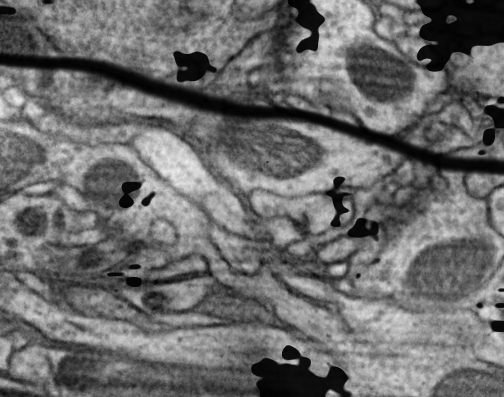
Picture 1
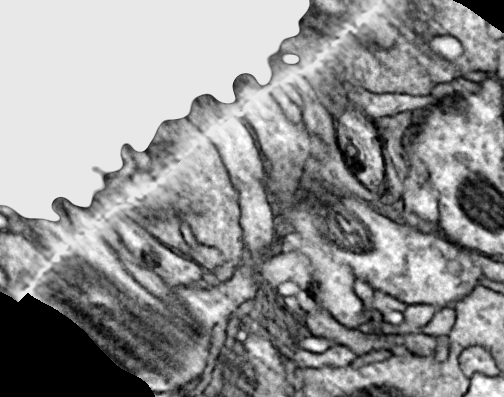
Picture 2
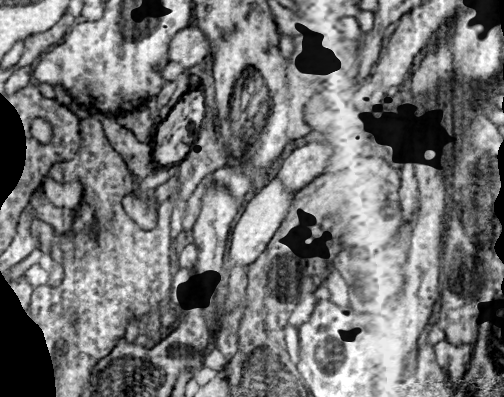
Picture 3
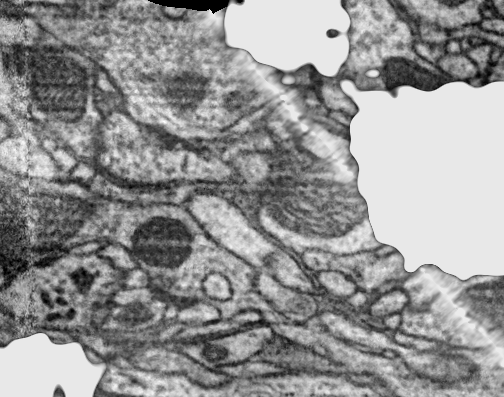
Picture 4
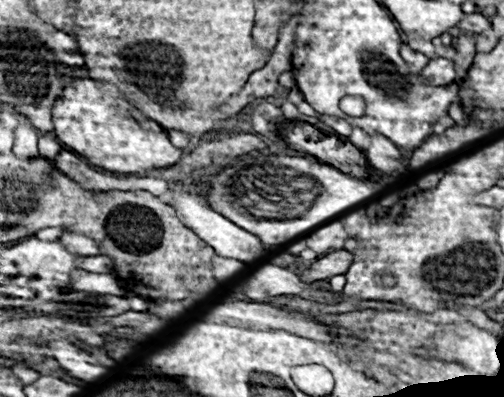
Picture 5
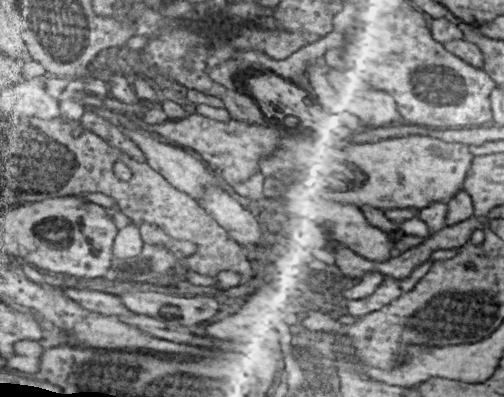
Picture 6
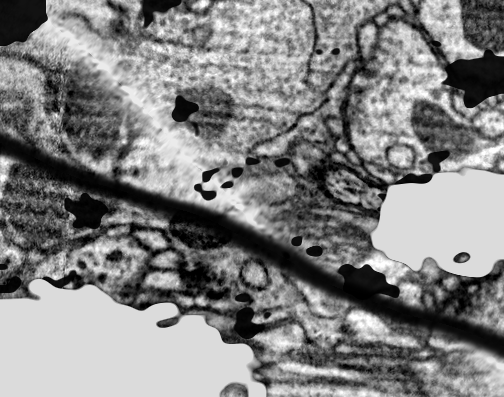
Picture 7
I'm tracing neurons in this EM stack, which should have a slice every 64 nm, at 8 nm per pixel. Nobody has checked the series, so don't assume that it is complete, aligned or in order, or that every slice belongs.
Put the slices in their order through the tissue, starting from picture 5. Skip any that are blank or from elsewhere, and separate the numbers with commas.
5, 7, 4, 1, 3, 2, 6

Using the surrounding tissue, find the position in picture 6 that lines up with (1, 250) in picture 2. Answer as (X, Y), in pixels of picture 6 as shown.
(43, 369)

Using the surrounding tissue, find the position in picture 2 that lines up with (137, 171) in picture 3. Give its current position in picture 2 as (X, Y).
(357, 95)

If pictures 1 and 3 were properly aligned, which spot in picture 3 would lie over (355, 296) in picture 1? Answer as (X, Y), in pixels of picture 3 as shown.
(377, 7)

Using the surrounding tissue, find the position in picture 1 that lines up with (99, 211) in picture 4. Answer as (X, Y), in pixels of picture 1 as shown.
(47, 153)

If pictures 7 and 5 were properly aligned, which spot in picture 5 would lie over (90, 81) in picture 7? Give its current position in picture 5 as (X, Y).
(21, 33)

